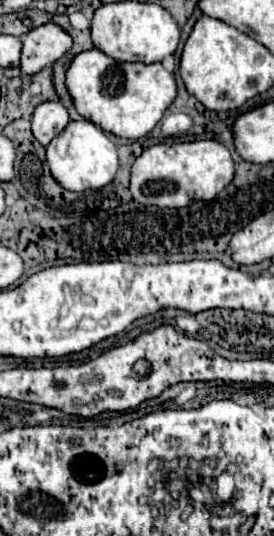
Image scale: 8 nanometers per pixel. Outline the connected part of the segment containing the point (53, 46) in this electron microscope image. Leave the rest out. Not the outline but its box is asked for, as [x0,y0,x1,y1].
[19,22,73,74]

